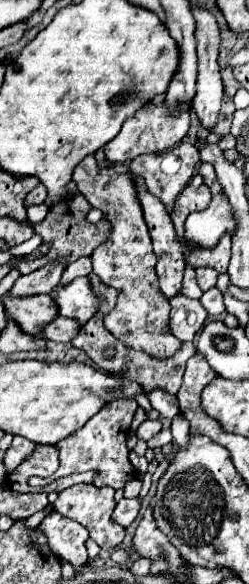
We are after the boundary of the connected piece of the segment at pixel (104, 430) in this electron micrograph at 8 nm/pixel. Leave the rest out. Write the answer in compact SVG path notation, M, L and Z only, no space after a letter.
M115 398L115 400L107 402L89 422L85 422L85 426L81 426L77 432L73 432L71 436L67 436L67 438L63 438L61 442L55 444L55 448L59 450L57 472L49 478L31 478L29 484L31 486L45 486L45 484L49 484L49 482L53 482L61 476L73 474L73 472L95 470L97 476L95 476L93 484L97 488L101 488L101 486L111 486L115 490L123 488L129 480L137 478L137 472L127 458L129 450L125 446L125 438L127 438L127 432L129 432L135 410L137 410L137 402L133 398Z

